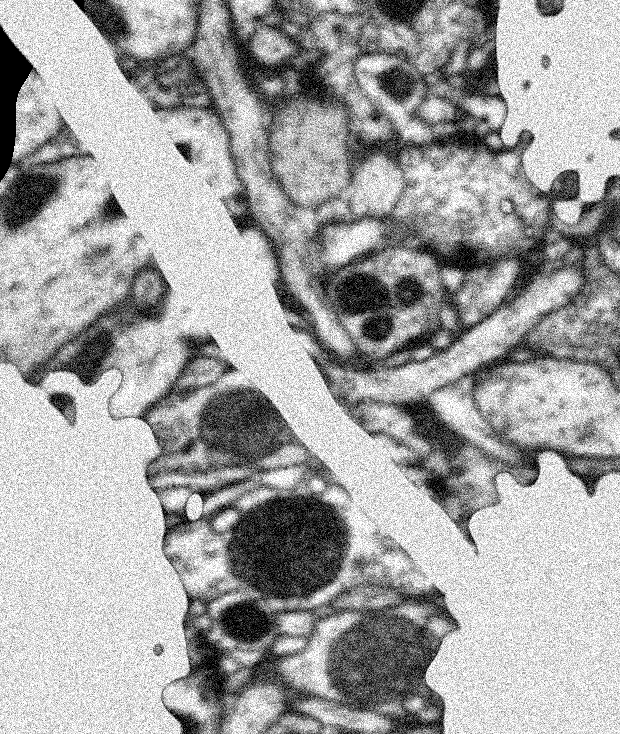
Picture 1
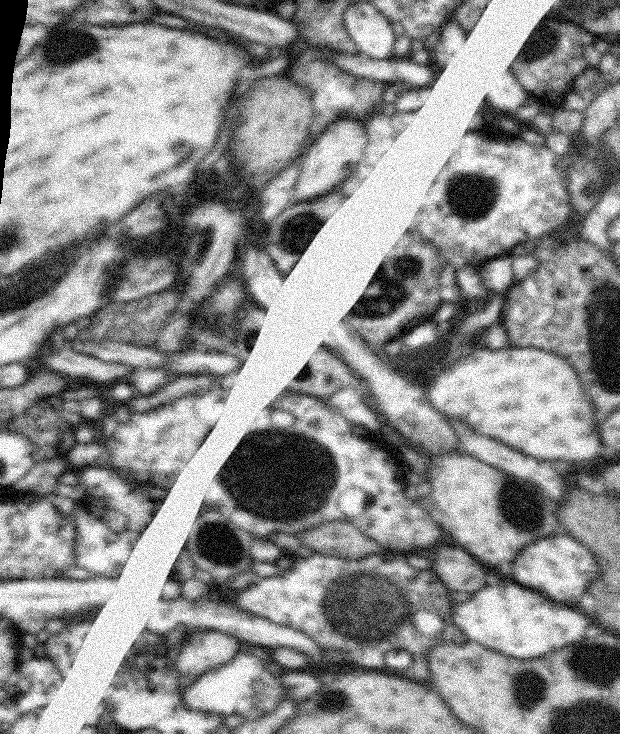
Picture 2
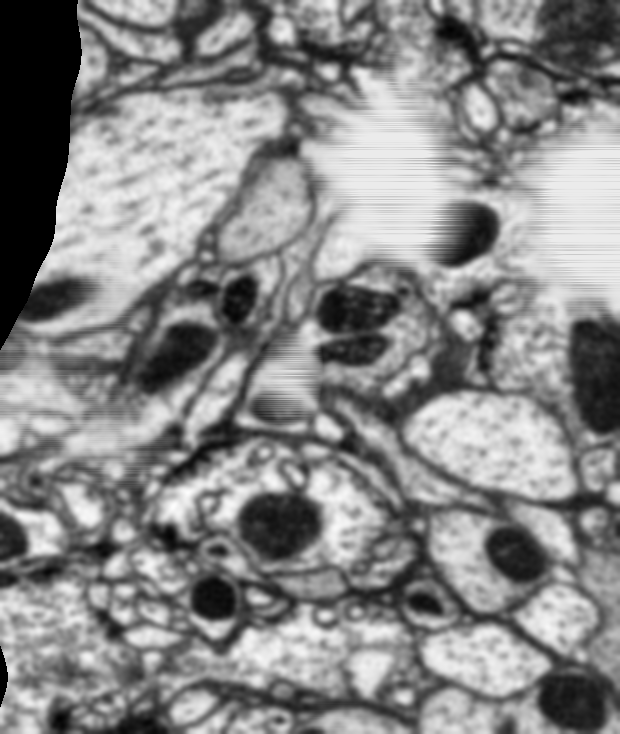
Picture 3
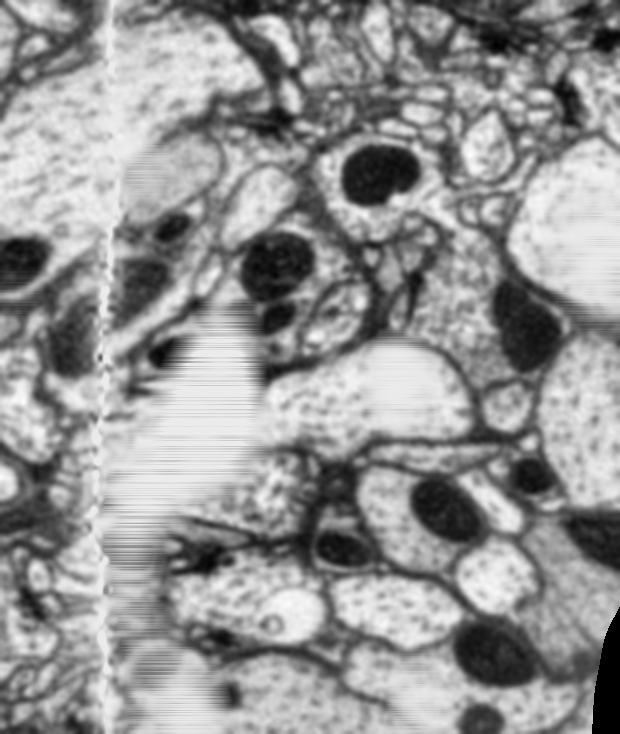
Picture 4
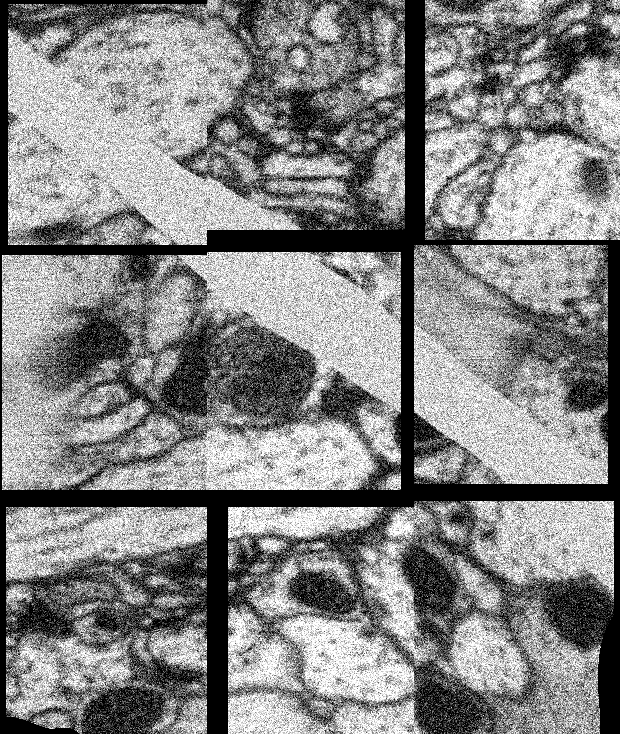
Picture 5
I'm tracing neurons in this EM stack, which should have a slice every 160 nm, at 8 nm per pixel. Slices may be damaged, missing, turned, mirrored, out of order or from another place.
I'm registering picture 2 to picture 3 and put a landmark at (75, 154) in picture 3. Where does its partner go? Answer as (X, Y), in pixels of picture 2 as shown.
(44, 81)

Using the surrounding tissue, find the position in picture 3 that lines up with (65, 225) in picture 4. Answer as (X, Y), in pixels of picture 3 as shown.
(147, 251)

